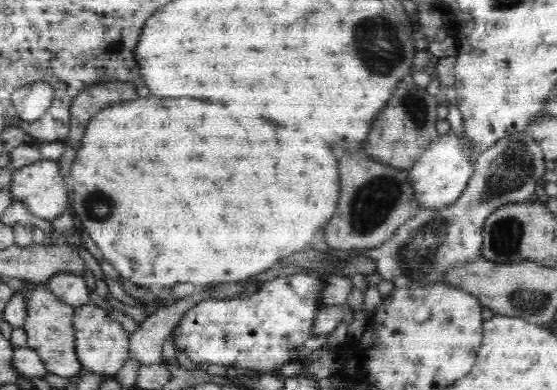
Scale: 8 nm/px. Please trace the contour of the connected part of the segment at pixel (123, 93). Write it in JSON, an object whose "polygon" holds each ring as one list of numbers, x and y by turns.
{"polygon":[[109,81,87,85,71,103,70,130,65,139,66,145,77,150,81,147,83,135,89,121,105,107,119,101,135,101,139,97,132,82]]}

